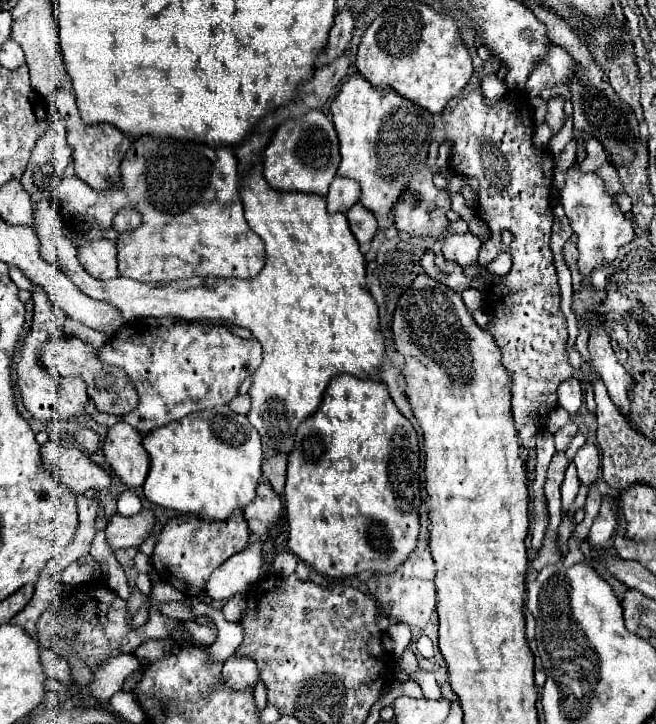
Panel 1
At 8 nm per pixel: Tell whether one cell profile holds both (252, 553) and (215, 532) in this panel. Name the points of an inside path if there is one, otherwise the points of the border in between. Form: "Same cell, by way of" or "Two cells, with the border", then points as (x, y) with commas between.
Two cells, with the border (204, 594), (211, 573), (233, 555), (237, 555), (237, 553), (247, 549), (250, 544)

